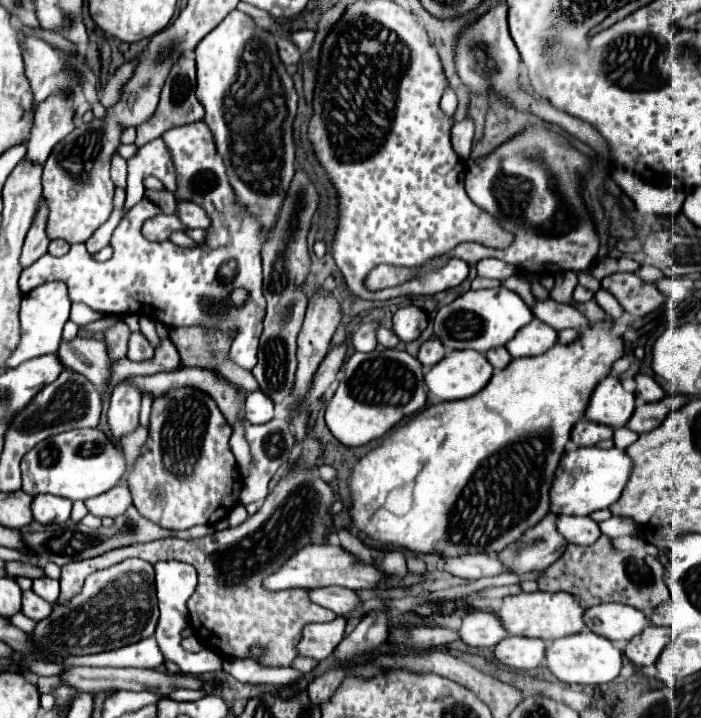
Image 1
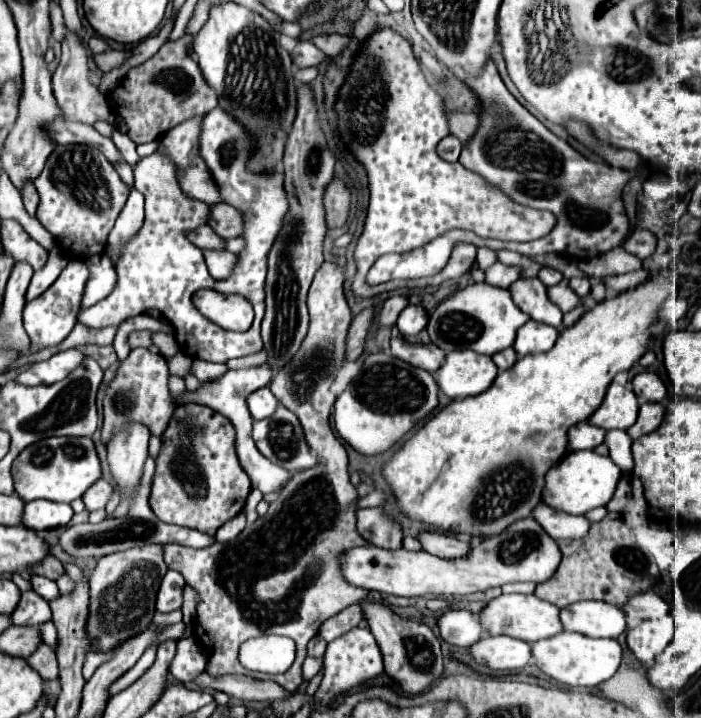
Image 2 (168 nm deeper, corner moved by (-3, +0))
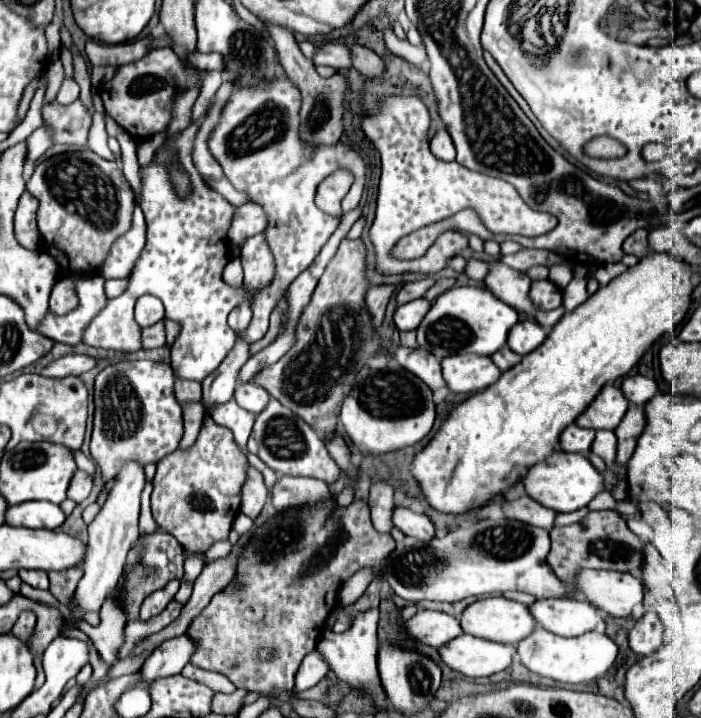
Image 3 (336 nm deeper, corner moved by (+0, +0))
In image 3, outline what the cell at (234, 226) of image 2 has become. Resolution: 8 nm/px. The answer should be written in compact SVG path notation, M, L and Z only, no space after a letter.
M248 202L236 210L228 238L236 246L240 246L246 238L262 232L266 224L268 224L268 214L264 212L264 208L256 202Z

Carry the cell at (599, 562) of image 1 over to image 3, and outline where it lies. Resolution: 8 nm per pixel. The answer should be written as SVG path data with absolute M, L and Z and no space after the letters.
M616 510L588 512L588 516L576 524L550 530L550 540L552 540L552 550L548 554L548 564L552 566L556 576L564 580L576 594L578 588L574 586L574 574L578 572L578 568L604 568L604 570L632 572L634 576L640 576L644 542L630 532L630 528Z

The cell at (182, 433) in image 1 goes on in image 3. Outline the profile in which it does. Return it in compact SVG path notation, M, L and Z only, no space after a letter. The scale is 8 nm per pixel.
M208 418L190 450L176 450L158 462L152 490L154 520L162 530L174 534L188 552L206 552L214 542L226 540L240 510L246 464L232 432Z

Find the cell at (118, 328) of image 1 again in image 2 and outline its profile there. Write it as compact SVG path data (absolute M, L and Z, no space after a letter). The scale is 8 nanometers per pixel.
M143 330L143 332L131 332L127 336L127 342L131 348L137 348L137 346L143 346L143 348L149 348L151 346L151 332L149 330Z

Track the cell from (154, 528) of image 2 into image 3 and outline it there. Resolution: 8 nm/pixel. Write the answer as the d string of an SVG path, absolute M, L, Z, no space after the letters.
M148 482L142 492L142 512L140 512L140 532L148 532L148 534L158 532L158 524L154 522L150 512L150 492L152 492L152 484Z

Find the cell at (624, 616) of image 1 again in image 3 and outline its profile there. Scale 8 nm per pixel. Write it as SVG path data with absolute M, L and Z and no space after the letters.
M568 598L536 600L530 606L530 614L538 626L562 636L584 634L586 630L596 630L596 626L604 622L602 614L590 602Z

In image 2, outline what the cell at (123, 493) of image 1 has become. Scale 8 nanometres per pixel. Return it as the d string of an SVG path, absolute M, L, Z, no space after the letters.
M107 480L97 482L97 486L93 486L93 490L89 490L89 494L85 494L85 498L83 498L85 508L87 508L89 512L105 508L105 504L107 504L109 498L113 496L113 492L115 492L115 486L109 484Z

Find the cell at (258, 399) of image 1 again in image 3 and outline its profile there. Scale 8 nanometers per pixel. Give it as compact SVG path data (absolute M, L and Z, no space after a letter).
M246 382L240 384L234 392L234 400L238 406L242 406L244 410L252 412L252 414L260 414L266 408L266 402L270 400L268 392L264 388L260 388L254 382Z

